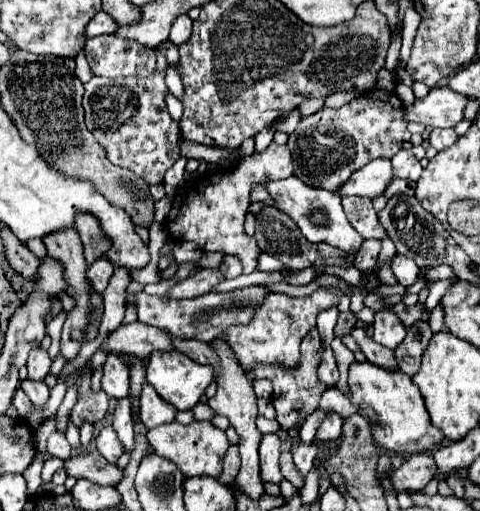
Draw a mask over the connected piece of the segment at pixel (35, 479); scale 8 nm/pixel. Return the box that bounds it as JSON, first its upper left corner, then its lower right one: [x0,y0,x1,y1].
[24,453,52,495]

